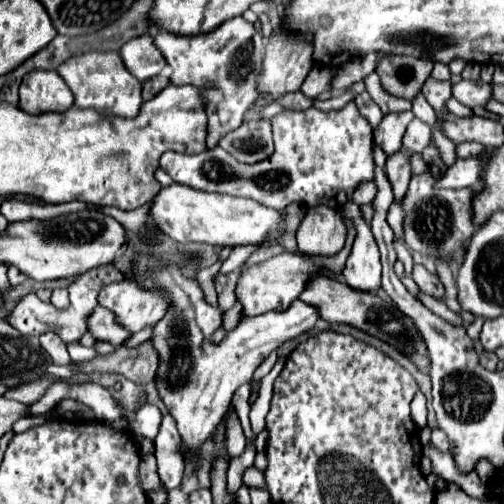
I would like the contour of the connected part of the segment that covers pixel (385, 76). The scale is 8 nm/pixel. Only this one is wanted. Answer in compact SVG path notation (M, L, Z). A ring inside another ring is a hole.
M384 56L376 68L382 86L406 100L414 100L422 92L422 84L432 72L432 60L420 60L412 56Z

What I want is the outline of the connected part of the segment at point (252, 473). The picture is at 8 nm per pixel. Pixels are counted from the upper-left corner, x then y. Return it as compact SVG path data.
M254 466L246 469L246 472L243 474L243 482L248 487L257 487L262 489L267 489L264 473L259 471Z

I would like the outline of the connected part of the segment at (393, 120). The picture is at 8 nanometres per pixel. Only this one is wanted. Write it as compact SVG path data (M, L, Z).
M392 112L382 118L382 122L374 128L374 144L380 146L388 156L398 152L402 146L402 136L406 126L414 118L412 112Z

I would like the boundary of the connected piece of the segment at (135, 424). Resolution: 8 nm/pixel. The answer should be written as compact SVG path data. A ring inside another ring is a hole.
M144 404L136 412L136 418L130 422L130 430L134 434L146 436L146 438L156 438L158 430L160 430L160 420L162 420L160 410L154 404Z

